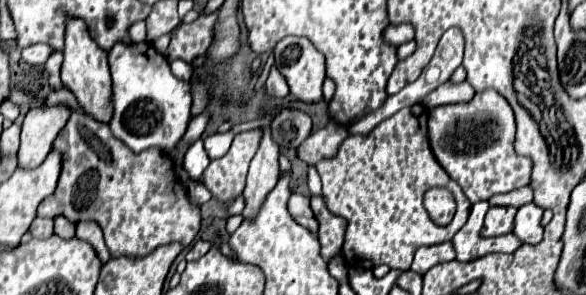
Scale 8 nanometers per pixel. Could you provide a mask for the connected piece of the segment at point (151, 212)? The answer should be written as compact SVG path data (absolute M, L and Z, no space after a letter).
M83 111L71 113L71 119L53 143L53 151L61 155L63 167L55 193L49 195L37 209L39 217L65 215L73 223L95 219L103 229L111 257L145 257L159 245L189 245L195 239L201 223L199 207L189 203L187 191L173 173L173 161L169 159L167 165L165 151L147 149L143 153L133 153L121 139L115 139L115 135L111 135L107 123L101 123Z

